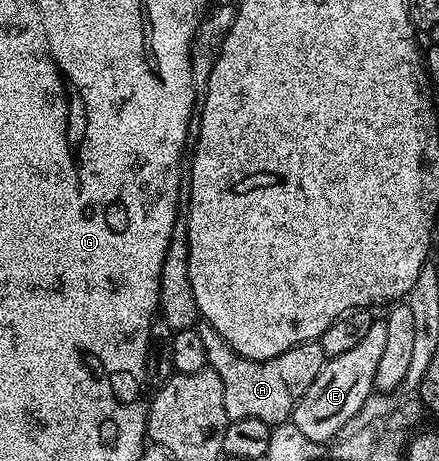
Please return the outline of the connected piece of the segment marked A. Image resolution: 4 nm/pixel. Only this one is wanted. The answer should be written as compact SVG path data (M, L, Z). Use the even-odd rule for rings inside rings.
M202 321L196 329L207 352L208 369L219 372L219 380L223 380L223 404L230 420L263 420L270 428L290 421L303 392L311 388L311 380L319 376L327 361L320 341L317 340L287 348L287 352L260 362L239 356L229 347L227 340L223 340L223 336L211 328L211 324Z

